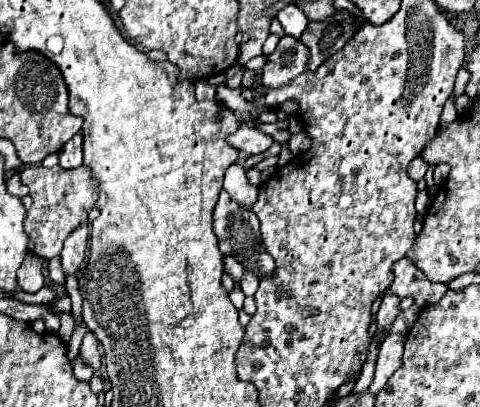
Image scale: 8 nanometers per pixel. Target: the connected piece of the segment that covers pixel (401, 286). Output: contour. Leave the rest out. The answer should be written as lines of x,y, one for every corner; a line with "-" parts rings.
406,257
394,263
392,273
394,283
390,291
400,299
412,297
418,307
426,307
440,301
442,295
448,291
444,283
430,283
424,273
420,273
420,269
416,269
416,265
412,265
412,261
408,261

